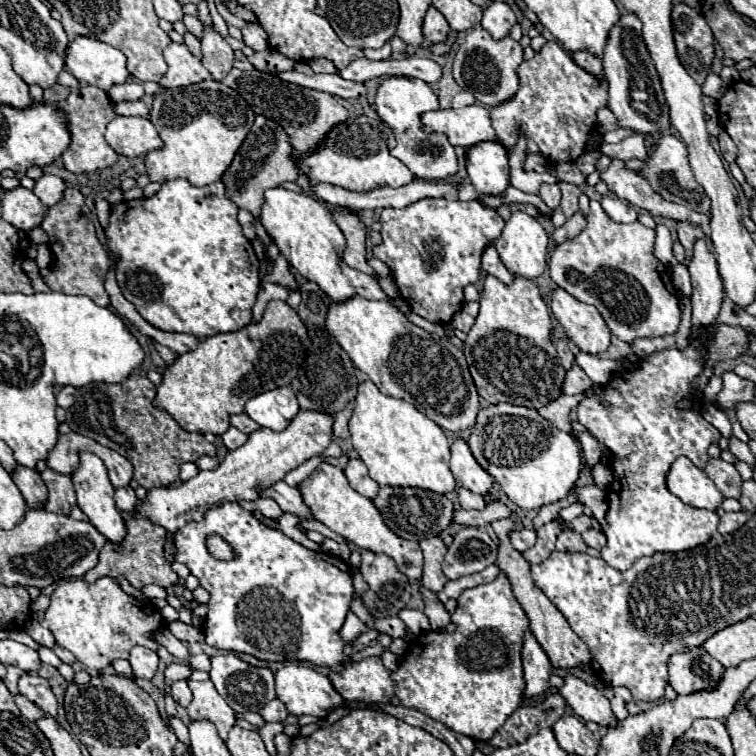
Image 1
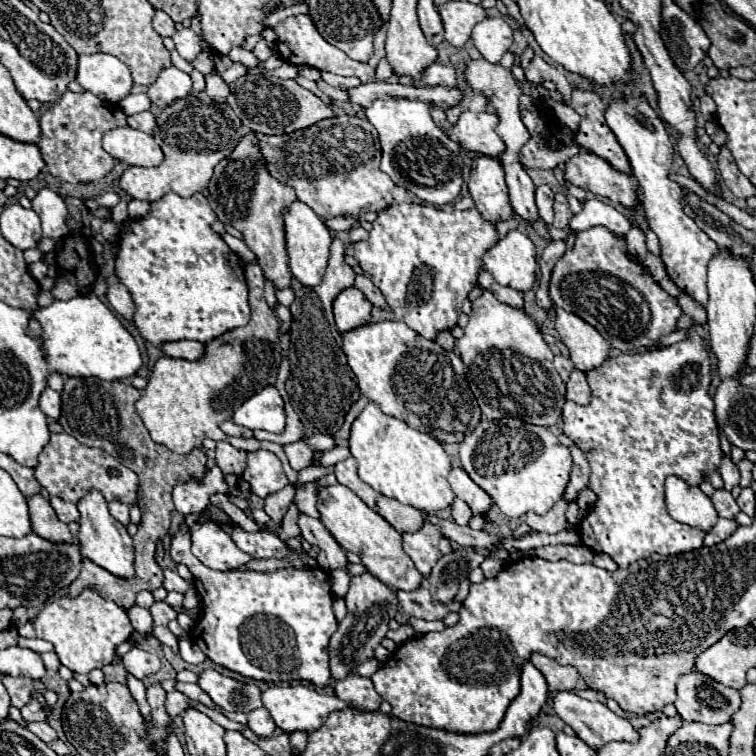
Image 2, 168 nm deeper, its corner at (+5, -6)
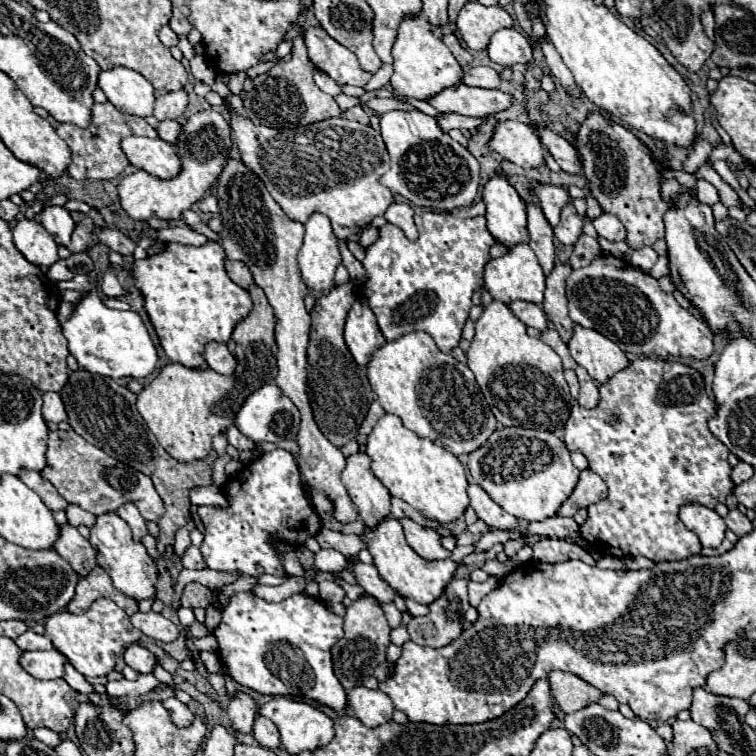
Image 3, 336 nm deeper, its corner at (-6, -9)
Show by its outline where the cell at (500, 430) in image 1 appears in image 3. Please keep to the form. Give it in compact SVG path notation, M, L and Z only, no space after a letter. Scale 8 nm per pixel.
M497 426L491 438L481 448L469 454L467 466L473 480L505 512L527 522L537 522L555 516L559 506L573 492L579 478L579 470L573 466L569 450L553 432L527 430L519 426Z

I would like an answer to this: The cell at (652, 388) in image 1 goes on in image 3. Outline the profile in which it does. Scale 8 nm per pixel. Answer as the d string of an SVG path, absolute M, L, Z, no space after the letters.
M637 358L599 390L599 404L593 410L571 410L563 428L567 450L581 452L589 462L589 470L599 474L609 488L605 500L587 508L589 516L581 524L581 536L597 552L617 558L645 556L653 562L661 562L685 560L699 554L702 550L699 538L679 520L679 508L691 502L715 508L719 502L725 502L735 488L727 462L729 450L707 428L707 420L715 414L715 402L705 394L701 374L671 360Z

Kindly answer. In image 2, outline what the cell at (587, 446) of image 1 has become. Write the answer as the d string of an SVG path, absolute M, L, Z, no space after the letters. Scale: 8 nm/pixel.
M572 445L570 447L572 451L572 459L574 459L574 467L572 467L572 473L570 473L570 483L566 487L566 493L564 497L568 501L576 501L578 493L588 487L588 477L590 477L590 465L588 465L588 459L584 455L584 451L580 451L580 447Z

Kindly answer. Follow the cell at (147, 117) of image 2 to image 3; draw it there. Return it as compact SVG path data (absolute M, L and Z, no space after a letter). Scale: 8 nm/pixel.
M165 120L165 122L159 122L159 126L157 126L159 138L169 142L169 144L175 144L181 132L183 132L183 128L181 128L181 124L177 120Z

